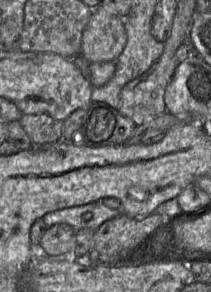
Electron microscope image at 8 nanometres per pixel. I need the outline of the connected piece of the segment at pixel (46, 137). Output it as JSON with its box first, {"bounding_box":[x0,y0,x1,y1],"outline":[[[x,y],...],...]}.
{"bounding_box":[19,114,63,146],"outline":[[[22,114],[19,121],[35,146],[52,144],[62,139],[63,121],[47,114]]]}

